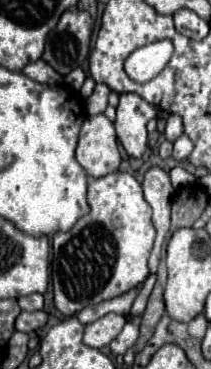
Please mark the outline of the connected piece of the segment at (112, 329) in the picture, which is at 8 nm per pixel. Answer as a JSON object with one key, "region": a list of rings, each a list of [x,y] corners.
{"region":[[[109,313],[109,315],[85,325],[83,343],[89,347],[95,347],[95,349],[101,349],[101,347],[109,345],[121,333],[125,323],[127,323],[127,319],[123,315]]]}

